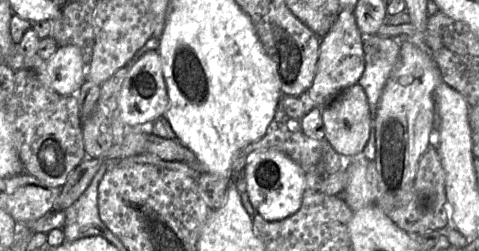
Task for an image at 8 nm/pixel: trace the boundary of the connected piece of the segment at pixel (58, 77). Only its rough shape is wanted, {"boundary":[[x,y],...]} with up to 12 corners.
{"boundary":[[58,46],[44,78],[58,94],[75,95],[86,80],[80,48]]}

